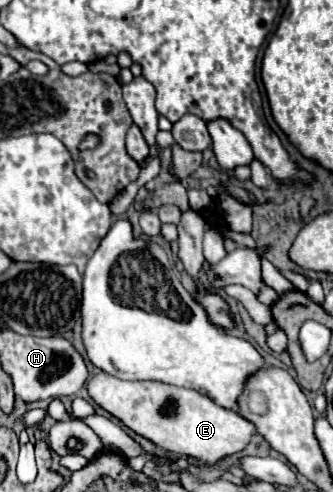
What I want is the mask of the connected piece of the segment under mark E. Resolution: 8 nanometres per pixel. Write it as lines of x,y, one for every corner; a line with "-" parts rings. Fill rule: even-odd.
104,372
92,376
86,388
96,404
126,424
132,432
148,438
158,450
196,458
202,466
214,466
226,456
240,454
256,434
256,426
250,420
242,418
238,412
218,406
196,390
184,390
154,380
128,382
-
164,402
174,402
174,416
160,414
160,406
164,406

